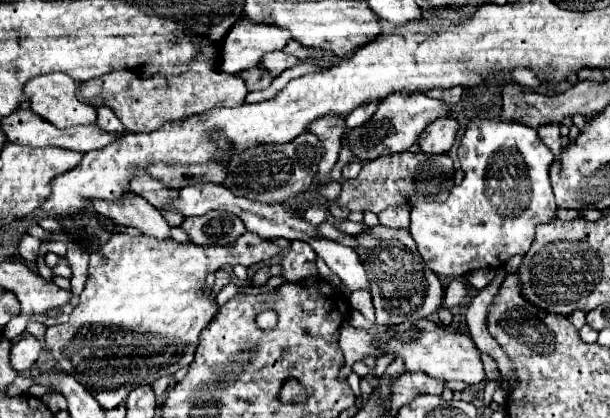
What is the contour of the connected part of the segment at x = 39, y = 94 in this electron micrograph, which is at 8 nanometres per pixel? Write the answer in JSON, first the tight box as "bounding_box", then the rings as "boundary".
{"bounding_box":[24,74,96,128],"boundary":[[[68,74],[36,76],[24,86],[24,92],[30,96],[30,110],[56,128],[96,122],[96,106],[76,98],[76,82]]]}

